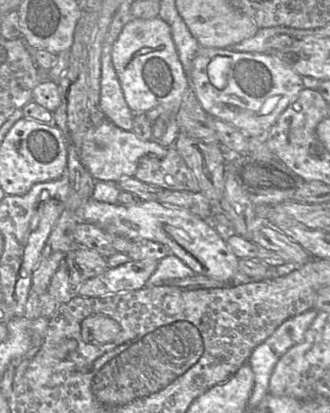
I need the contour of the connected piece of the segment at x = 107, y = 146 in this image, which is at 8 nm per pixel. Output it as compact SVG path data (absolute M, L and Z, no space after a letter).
M104 119L97 126L89 126L85 132L81 146L81 161L96 181L117 183L123 178L134 176L141 163L163 158L167 148L153 139L143 141L132 130L122 130L108 119Z

